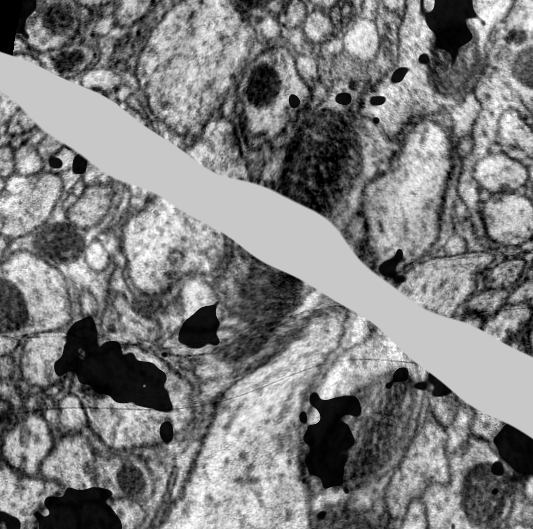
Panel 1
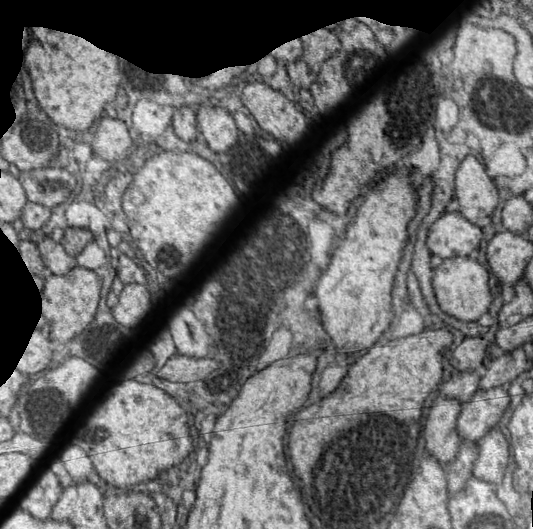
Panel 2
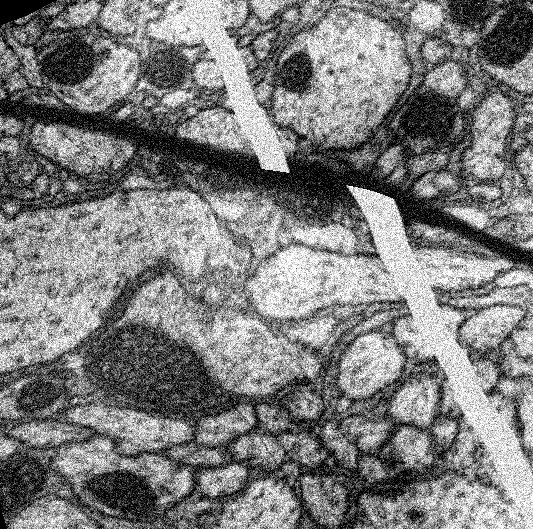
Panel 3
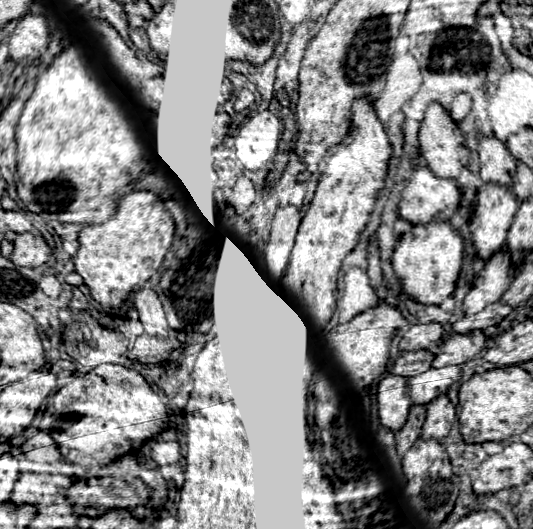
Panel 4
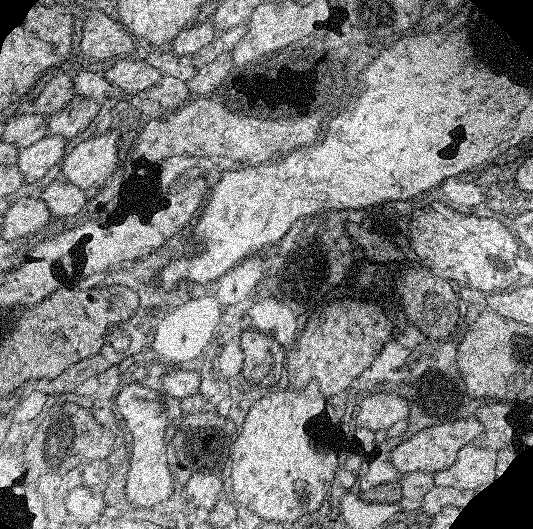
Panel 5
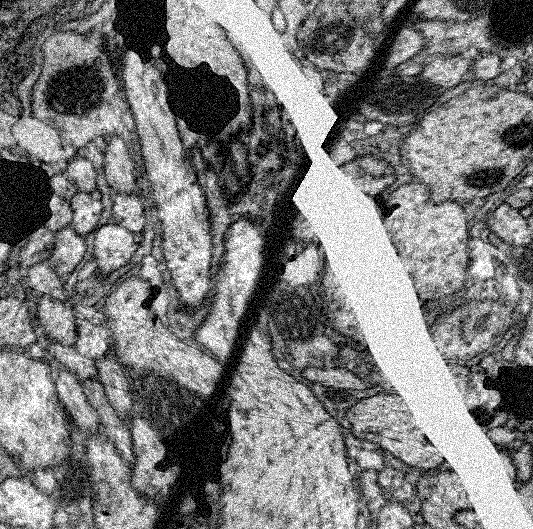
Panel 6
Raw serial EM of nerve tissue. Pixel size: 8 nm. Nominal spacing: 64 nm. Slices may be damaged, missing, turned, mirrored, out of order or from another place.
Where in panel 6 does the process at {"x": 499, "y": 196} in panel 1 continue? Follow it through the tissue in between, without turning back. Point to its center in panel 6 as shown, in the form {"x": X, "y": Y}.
{"x": 114, "y": 247}

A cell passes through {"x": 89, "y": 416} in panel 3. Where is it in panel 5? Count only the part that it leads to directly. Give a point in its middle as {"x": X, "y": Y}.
{"x": 272, "y": 26}

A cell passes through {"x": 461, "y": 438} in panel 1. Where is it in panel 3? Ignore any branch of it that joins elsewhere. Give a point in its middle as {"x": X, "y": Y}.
{"x": 192, "y": 455}

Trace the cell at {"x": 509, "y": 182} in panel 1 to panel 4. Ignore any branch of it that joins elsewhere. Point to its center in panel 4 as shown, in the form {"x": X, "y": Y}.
{"x": 429, "y": 199}

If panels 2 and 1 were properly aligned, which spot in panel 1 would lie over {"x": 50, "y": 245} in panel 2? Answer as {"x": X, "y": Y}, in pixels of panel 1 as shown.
{"x": 25, "y": 149}

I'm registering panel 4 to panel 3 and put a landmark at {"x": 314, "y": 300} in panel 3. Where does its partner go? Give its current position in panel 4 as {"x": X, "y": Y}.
{"x": 326, "y": 281}

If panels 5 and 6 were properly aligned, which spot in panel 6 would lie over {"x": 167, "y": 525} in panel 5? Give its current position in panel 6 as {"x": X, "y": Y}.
{"x": 452, "y": 24}

